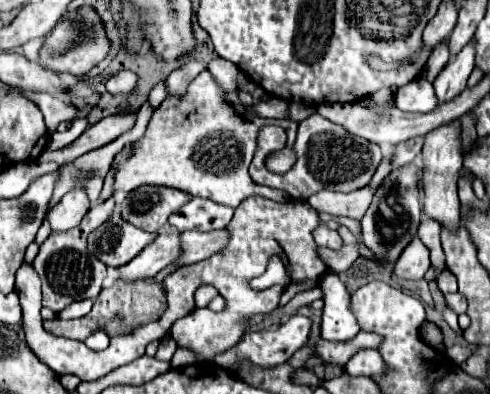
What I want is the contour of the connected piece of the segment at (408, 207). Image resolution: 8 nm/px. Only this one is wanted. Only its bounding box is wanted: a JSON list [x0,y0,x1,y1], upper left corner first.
[361,163,421,263]

